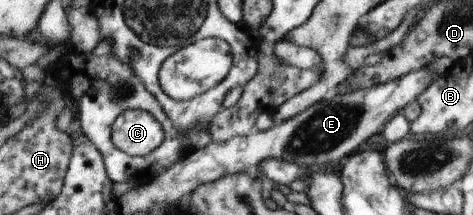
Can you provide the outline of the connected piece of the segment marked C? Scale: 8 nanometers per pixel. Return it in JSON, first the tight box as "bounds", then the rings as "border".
{"bounds":[112,110,164,156],"border":[[[125,110],[112,126],[114,146],[129,156],[148,156],[164,140],[164,127],[145,110]]]}

